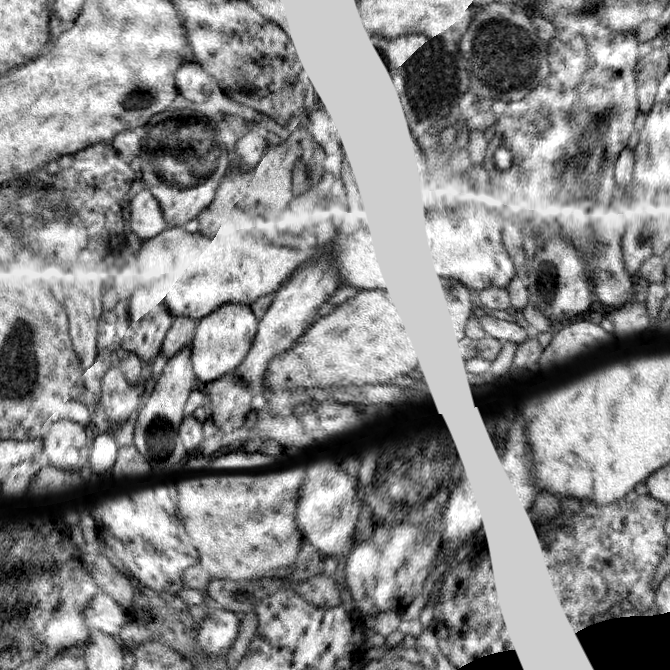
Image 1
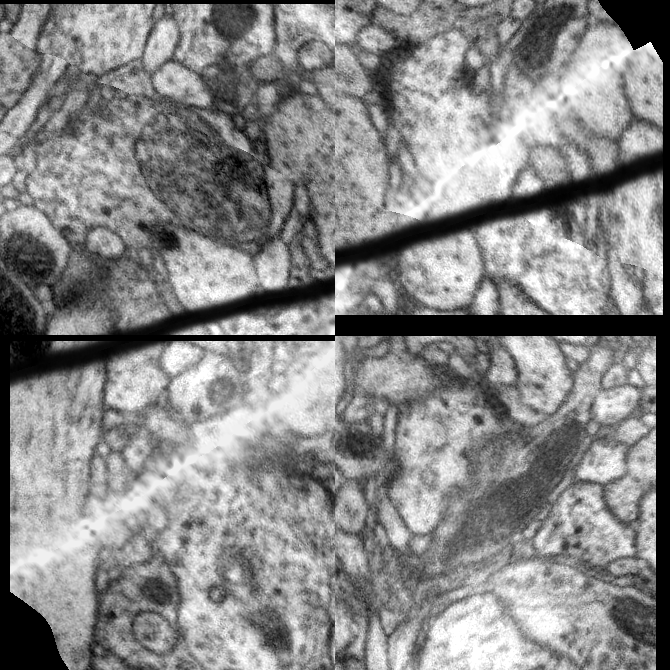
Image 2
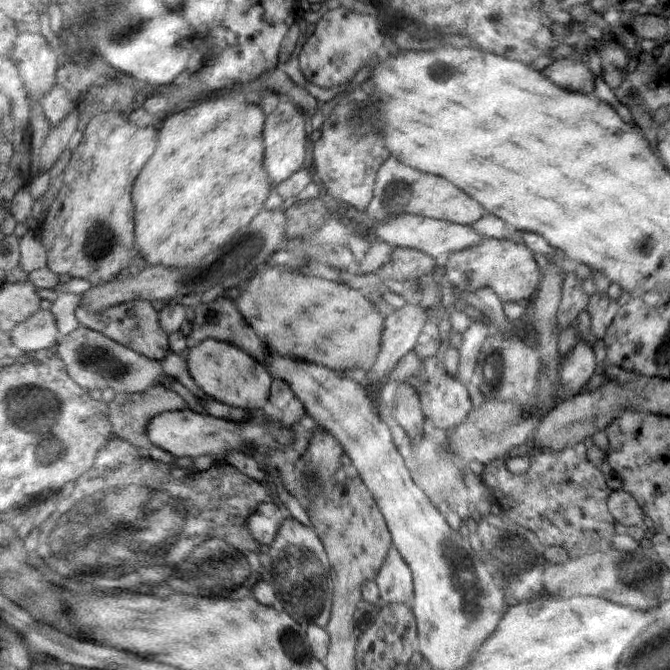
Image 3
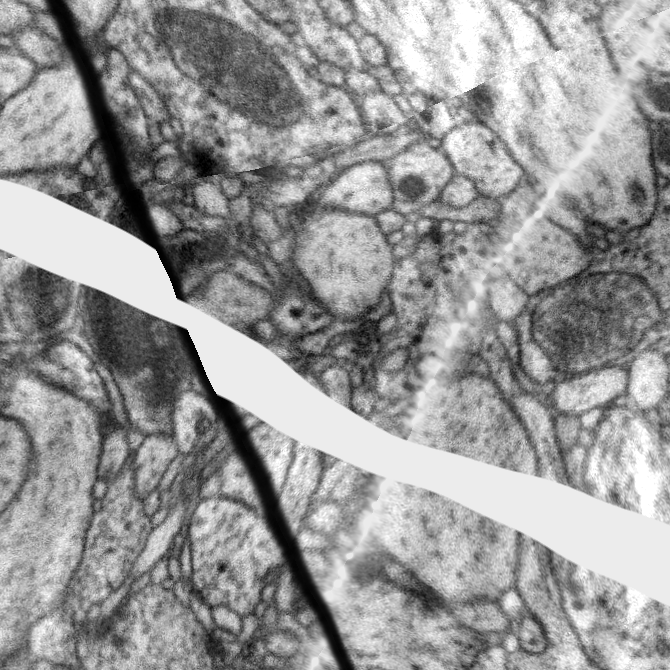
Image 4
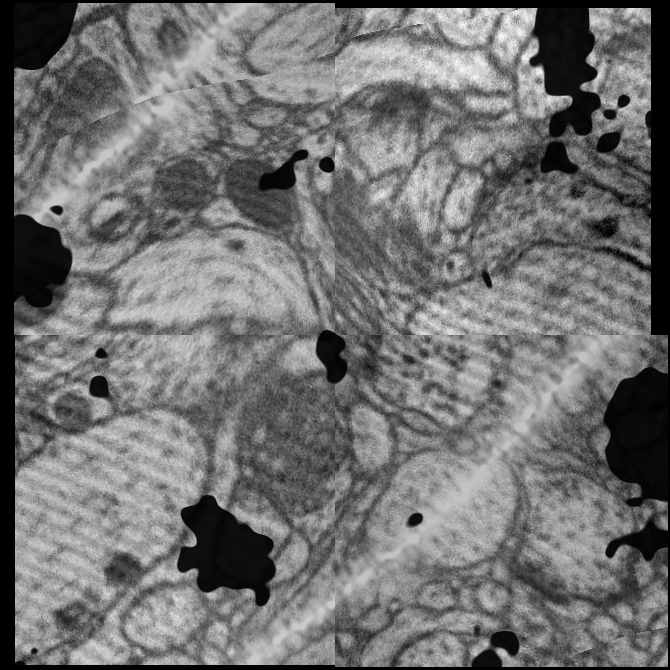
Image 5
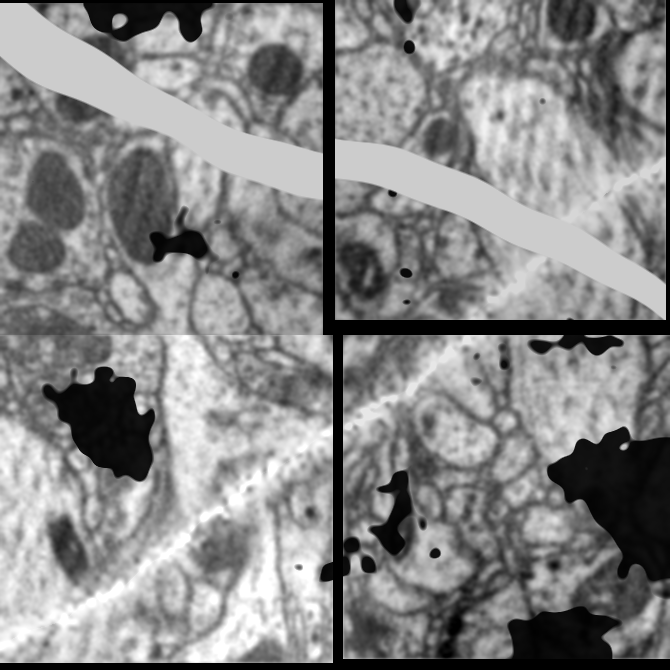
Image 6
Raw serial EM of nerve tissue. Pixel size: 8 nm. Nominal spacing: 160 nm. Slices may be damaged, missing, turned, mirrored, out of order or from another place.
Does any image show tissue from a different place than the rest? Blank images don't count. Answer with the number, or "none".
none

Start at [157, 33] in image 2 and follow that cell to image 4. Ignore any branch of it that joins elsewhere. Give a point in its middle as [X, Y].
[647, 380]

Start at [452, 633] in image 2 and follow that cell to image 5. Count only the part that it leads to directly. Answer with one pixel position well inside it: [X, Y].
[228, 265]

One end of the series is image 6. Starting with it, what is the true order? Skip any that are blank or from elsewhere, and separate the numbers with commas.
6, 3, 1, 5, 4, 2

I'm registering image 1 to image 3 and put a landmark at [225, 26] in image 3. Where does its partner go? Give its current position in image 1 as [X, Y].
[274, 652]

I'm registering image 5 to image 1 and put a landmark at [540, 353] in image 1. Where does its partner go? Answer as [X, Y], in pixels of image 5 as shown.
[210, 645]

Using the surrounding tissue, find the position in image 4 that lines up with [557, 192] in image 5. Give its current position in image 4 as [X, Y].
[122, 545]

